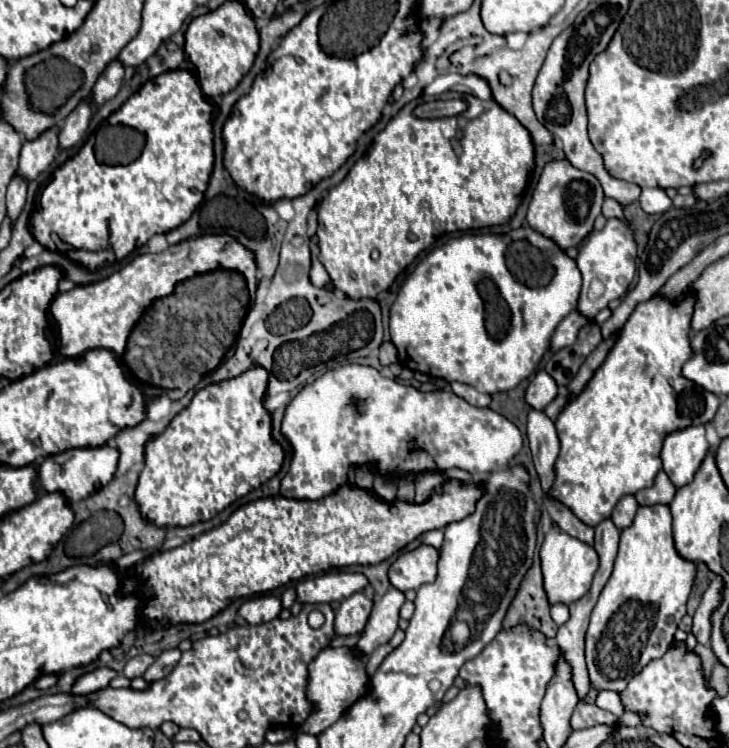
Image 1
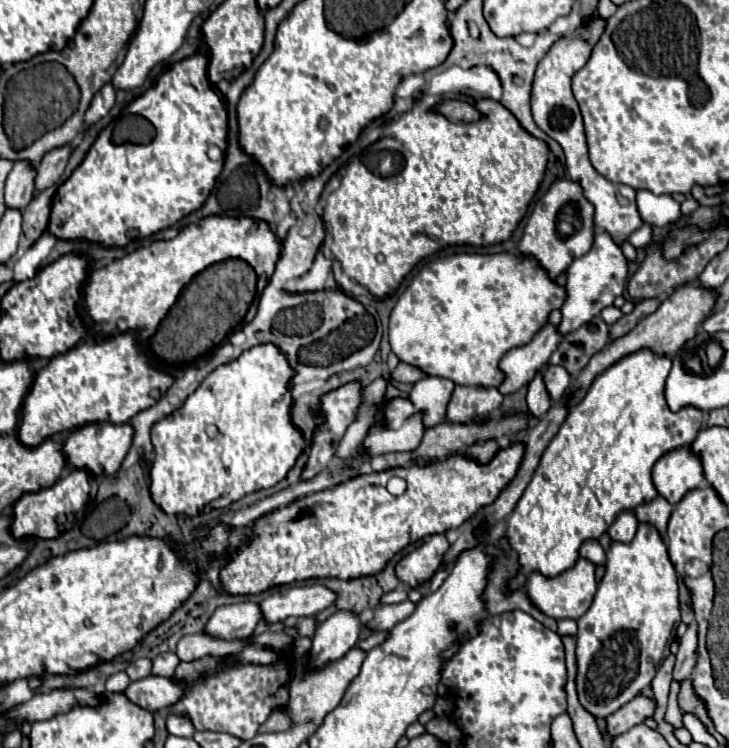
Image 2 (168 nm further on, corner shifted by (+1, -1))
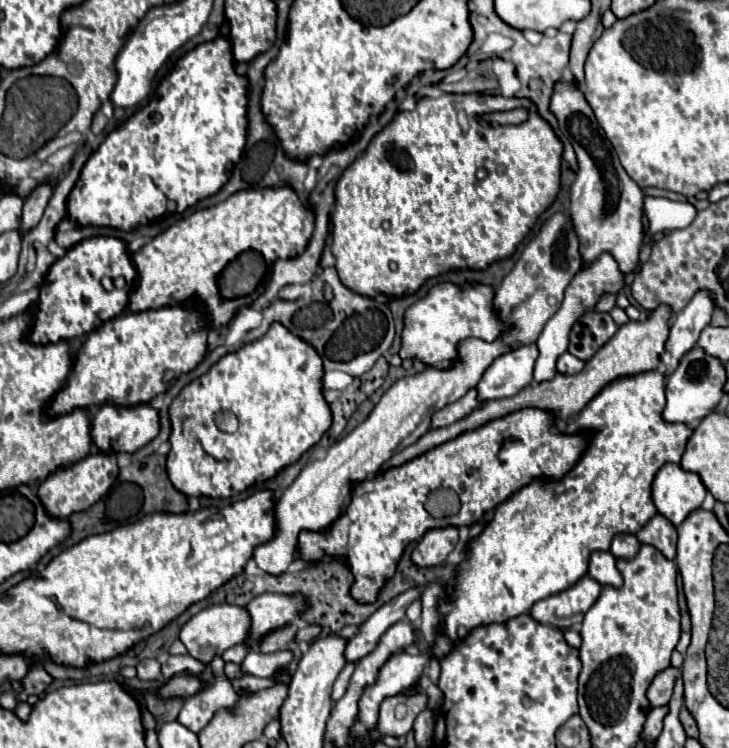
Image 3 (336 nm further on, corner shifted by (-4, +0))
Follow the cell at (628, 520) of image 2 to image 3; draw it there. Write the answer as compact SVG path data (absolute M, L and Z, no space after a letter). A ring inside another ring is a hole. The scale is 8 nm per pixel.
M617 535L611 543L611 553L615 559L633 559L641 543L635 535Z

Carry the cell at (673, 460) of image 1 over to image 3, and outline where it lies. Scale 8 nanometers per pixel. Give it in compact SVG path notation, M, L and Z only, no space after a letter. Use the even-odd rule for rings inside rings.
M675 463L663 465L651 483L651 501L659 515L673 527L701 507L707 491L695 473L683 471Z

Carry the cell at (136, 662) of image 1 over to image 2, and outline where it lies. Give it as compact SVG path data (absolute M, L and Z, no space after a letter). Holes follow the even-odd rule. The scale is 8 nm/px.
M138 658L126 668L126 674L130 676L130 680L140 680L150 674L150 668L152 668L152 662L148 658Z

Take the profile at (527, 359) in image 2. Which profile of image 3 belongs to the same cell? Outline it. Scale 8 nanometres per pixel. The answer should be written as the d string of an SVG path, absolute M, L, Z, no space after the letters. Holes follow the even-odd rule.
M527 345L495 359L483 373L481 381L475 385L479 401L511 397L519 389L533 383L533 363L537 361L537 357L537 347Z

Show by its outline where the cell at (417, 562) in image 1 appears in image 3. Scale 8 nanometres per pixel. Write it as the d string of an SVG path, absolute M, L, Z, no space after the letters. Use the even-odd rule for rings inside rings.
M449 525L443 529L431 529L423 535L419 545L415 547L411 559L419 567L435 567L445 563L447 555L457 545L457 527Z

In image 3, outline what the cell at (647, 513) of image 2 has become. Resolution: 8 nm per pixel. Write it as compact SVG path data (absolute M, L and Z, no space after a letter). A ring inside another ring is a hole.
M655 515L639 533L637 539L645 545L655 547L657 551L661 551L663 557L667 557L669 561L675 561L675 545L677 545L677 531L675 527L665 519Z

